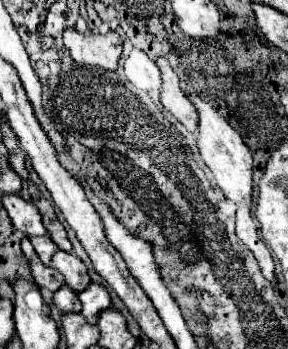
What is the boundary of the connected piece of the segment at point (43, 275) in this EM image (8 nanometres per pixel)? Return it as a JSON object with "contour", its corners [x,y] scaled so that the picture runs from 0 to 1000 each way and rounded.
{"contour":[[[80,682],[80,688],[73,688],[73,716],[80,716],[80,728],[87,728],[94,745],[101,745],[115,802],[122,802],[122,814],[128,814],[135,825],[163,825],[170,837],[198,837],[198,831],[226,814],[219,797],[212,797],[212,785],[205,785],[191,768],[170,768],[170,762],[149,762],[149,756],[142,756],[142,745],[128,739],[128,728],[122,728],[101,682]]]}

